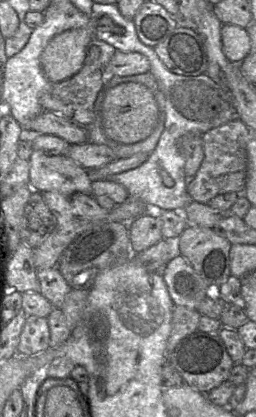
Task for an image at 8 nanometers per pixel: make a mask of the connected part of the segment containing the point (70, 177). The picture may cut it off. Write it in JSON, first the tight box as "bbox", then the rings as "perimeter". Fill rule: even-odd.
{"bbox":[29,150,91,197],"perimeter":[[[32,150],[29,158],[29,185],[35,191],[57,191],[66,197],[74,193],[91,194],[87,171],[64,155],[46,155]]]}

